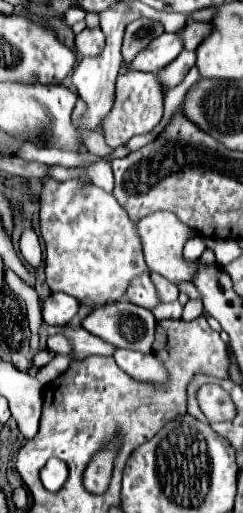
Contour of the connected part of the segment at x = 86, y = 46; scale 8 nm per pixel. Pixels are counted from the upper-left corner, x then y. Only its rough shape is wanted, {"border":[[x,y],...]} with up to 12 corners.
{"border":[[84,29],[76,35],[76,53],[96,57],[104,47],[100,29]]}

